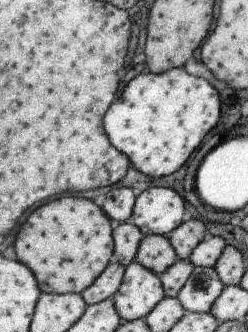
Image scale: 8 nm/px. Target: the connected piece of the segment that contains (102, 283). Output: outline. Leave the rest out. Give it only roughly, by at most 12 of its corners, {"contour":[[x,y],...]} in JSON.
{"contour":[[113,260],[84,288],[86,305],[112,298],[124,266]]}

